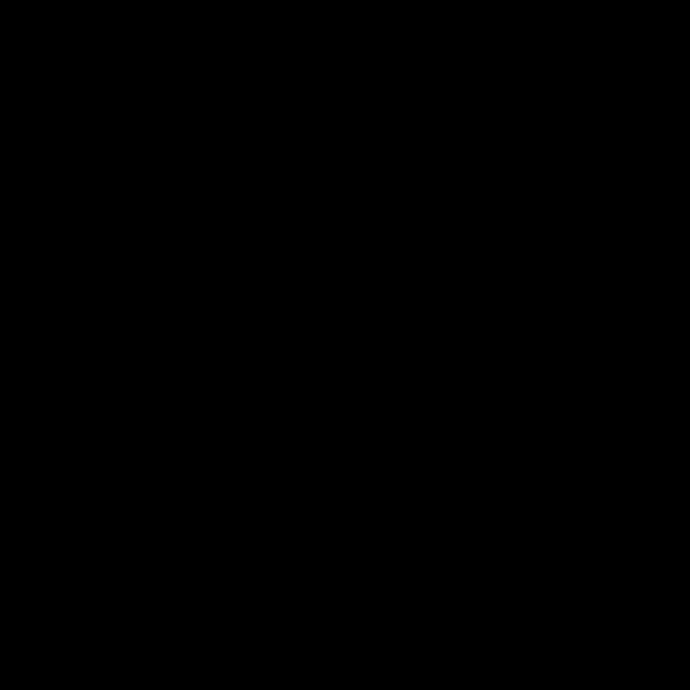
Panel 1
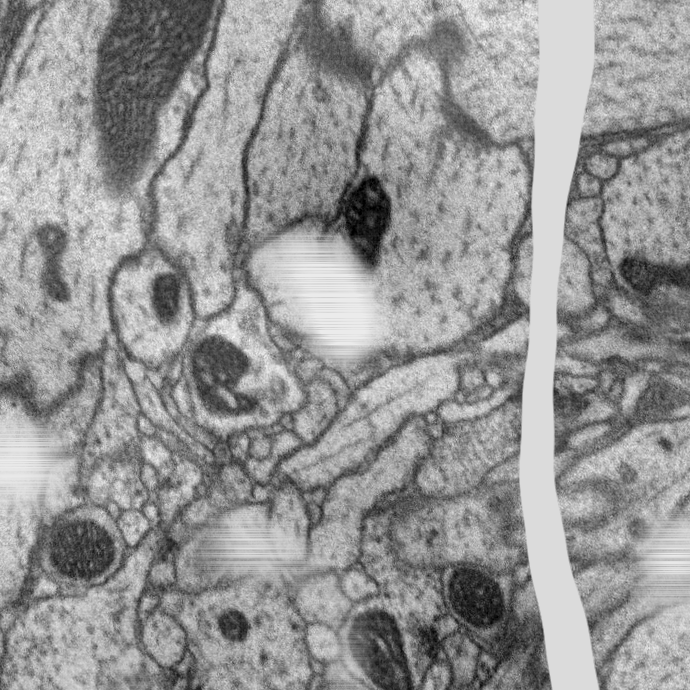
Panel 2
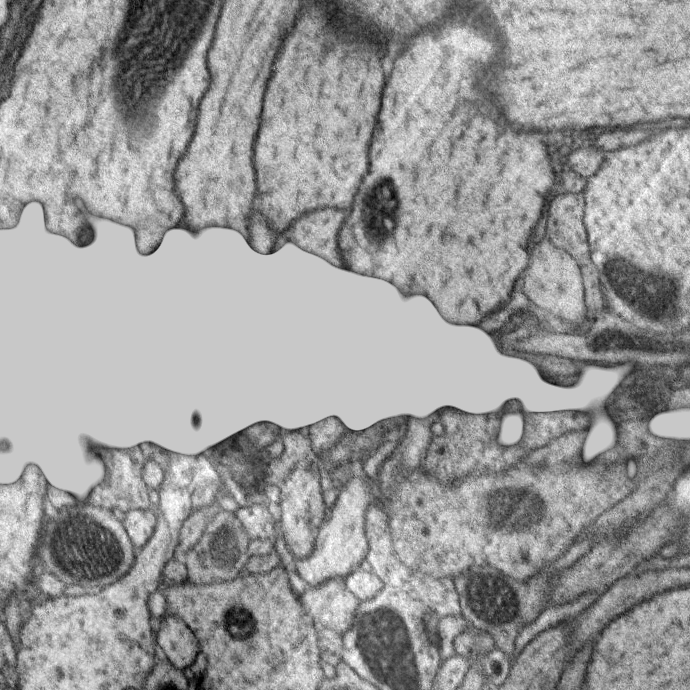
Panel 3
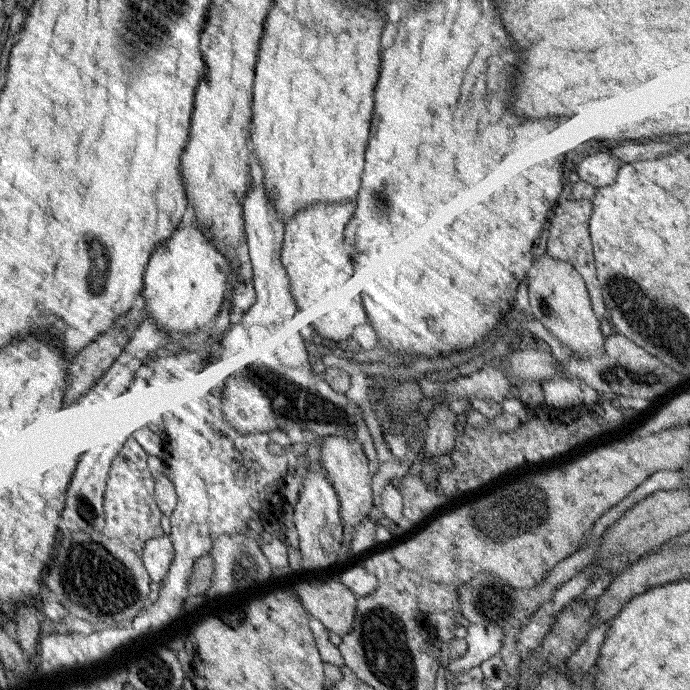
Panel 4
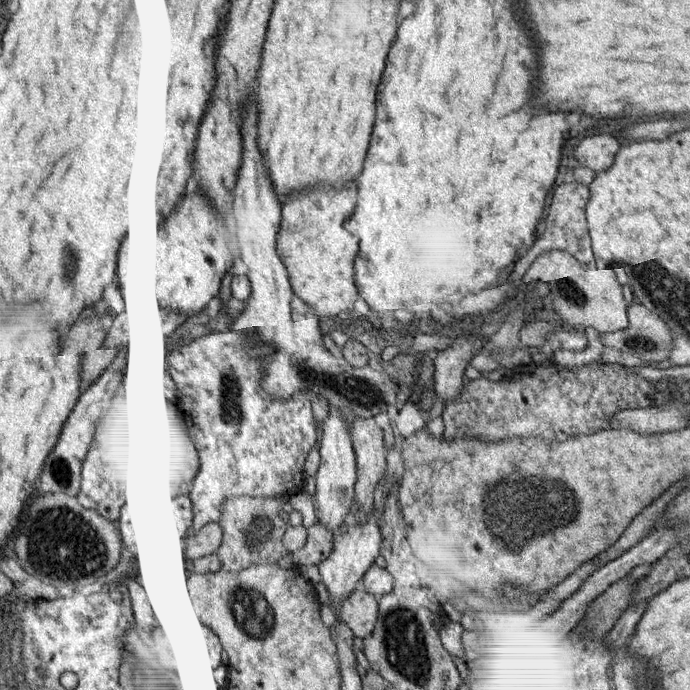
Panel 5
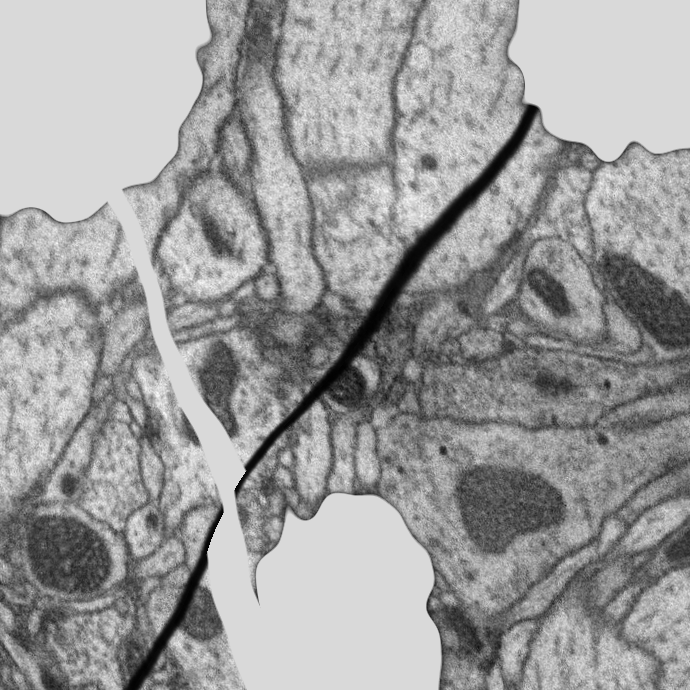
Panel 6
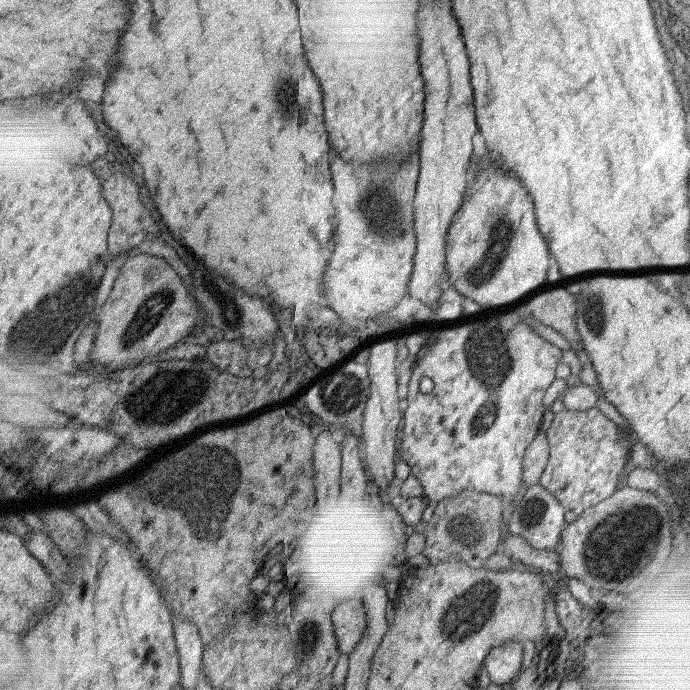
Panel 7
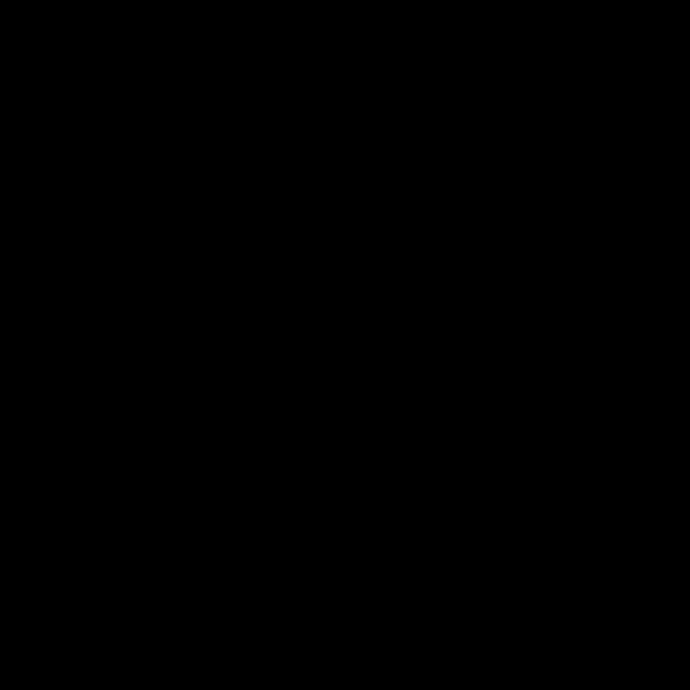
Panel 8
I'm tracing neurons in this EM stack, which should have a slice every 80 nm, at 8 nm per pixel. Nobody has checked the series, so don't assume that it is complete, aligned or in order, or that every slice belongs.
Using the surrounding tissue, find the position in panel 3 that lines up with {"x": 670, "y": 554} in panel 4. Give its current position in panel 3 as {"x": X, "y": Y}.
{"x": 670, "y": 556}

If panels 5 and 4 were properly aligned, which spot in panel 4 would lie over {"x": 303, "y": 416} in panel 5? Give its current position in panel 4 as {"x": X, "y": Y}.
{"x": 277, "y": 439}

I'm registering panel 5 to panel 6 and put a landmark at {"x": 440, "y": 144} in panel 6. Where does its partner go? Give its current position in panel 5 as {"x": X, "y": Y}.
{"x": 410, "y": 142}

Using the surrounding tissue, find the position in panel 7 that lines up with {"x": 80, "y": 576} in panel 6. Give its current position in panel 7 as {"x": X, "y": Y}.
{"x": 604, "y": 567}

